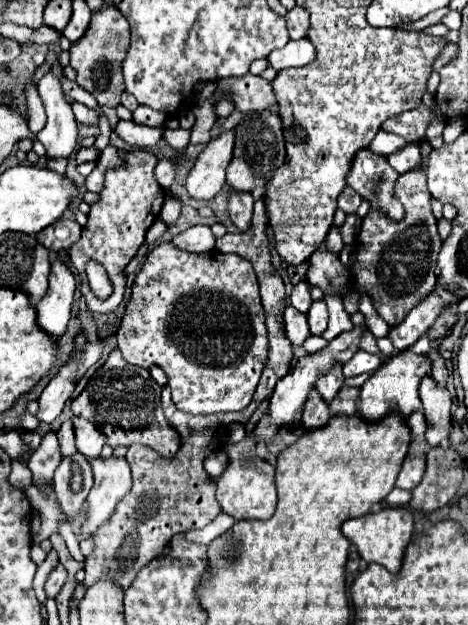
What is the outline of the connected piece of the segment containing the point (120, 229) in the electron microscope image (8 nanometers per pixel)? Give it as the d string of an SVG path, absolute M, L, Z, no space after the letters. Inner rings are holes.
M136 149L136 151L126 151L126 153L120 151L120 157L124 165L118 169L106 169L104 187L98 193L100 201L90 207L88 223L82 229L82 237L68 249L70 261L80 275L82 295L92 313L110 313L122 303L128 289L128 279L124 273L126 265L136 257L140 245L144 243L148 227L160 217L162 205L164 205L164 189L154 179L154 167L158 163L156 155L148 149ZM90 259L100 261L106 267L108 275L112 277L114 293L106 301L100 301L90 291L88 279L84 275L84 265Z

